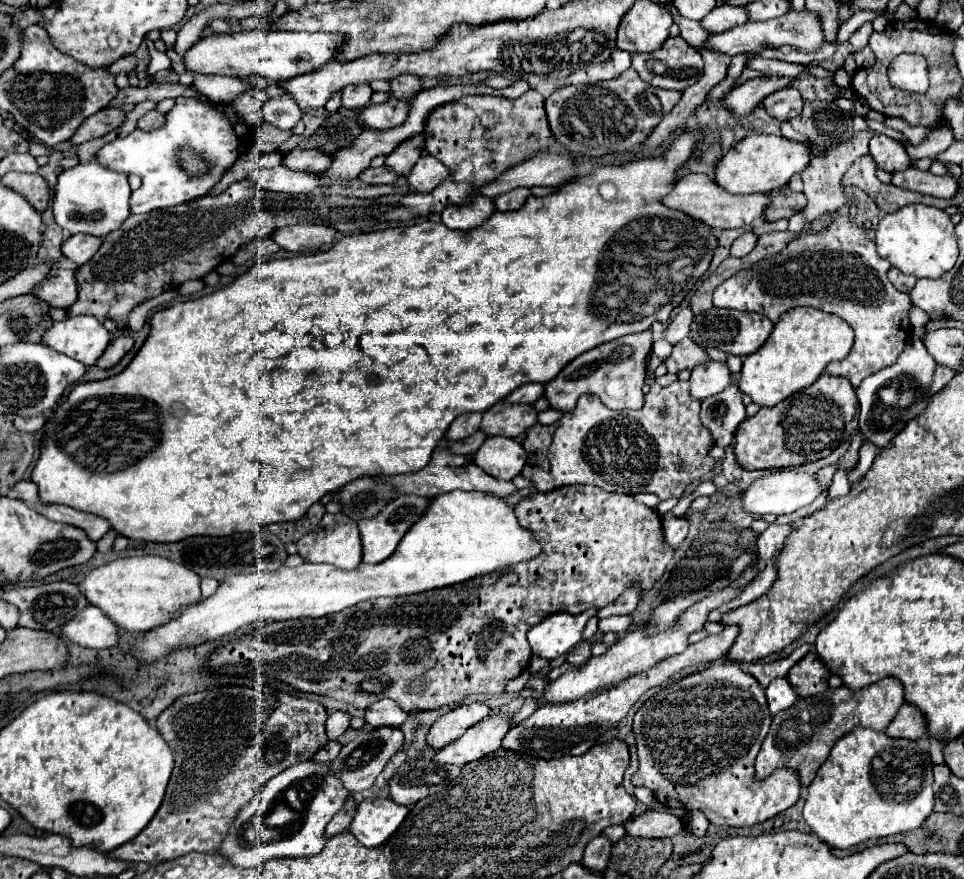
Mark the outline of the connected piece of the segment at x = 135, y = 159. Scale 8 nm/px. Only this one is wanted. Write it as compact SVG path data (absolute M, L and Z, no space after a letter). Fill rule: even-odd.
M177 98L175 106L165 114L165 124L161 128L151 132L135 130L127 138L119 138L111 144L105 144L99 150L99 160L101 164L117 172L141 176L143 184L139 190L131 194L129 208L133 214L147 214L151 210L169 208L205 196L243 154L243 138L247 136L247 132L249 126L235 110L233 102L215 104L197 98ZM179 146L189 146L211 164L211 170L205 176L183 176L181 190L179 190L179 168L175 168L175 152L179 150Z

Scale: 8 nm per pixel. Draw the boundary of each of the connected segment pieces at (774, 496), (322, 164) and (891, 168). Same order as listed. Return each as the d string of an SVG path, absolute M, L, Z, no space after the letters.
M771 472L759 480L755 480L749 490L745 490L743 496L743 508L745 512L751 514L791 514L803 506L809 506L819 494L823 492L821 482L813 476L813 474L805 474L805 472Z
M295 148L283 158L283 164L289 168L299 168L299 170L319 174L331 166L331 154L325 150L317 150L317 148L315 150Z
M875 134L869 142L869 154L875 158L877 166L885 172L899 172L911 166L911 158L905 152L905 146L885 134Z

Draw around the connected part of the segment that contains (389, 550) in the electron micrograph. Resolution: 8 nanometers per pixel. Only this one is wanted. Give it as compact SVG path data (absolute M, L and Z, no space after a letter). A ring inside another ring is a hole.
M401 494L395 500L387 504L383 512L369 520L359 520L359 530L361 530L361 540L363 540L363 562L367 564L377 564L383 562L393 554L405 532L425 514L431 498L421 498L421 496L411 496L411 494Z

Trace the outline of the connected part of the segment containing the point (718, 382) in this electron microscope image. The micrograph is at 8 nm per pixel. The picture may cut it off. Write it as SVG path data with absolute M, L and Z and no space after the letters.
M709 360L707 364L699 364L693 368L689 384L691 384L691 396L697 400L705 400L715 396L719 390L727 388L733 380L733 374L729 372L727 364L719 364L715 360Z

